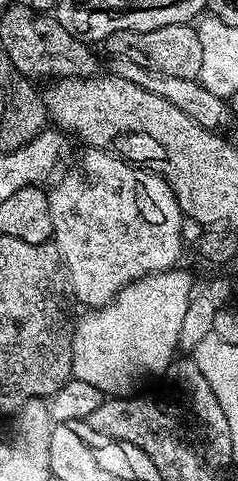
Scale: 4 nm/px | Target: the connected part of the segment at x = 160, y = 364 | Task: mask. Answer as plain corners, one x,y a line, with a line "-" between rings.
182,267
151,273
129,283
107,305
78,318
73,339
74,380
89,383
105,395
131,395
142,381
166,374
179,349
181,323
196,288

